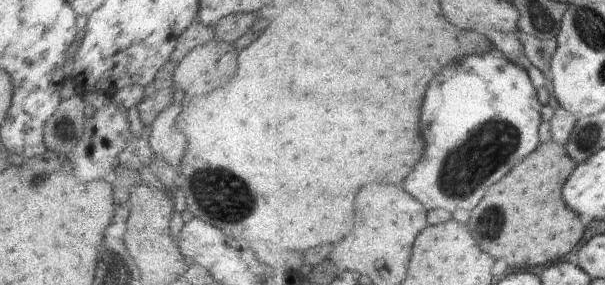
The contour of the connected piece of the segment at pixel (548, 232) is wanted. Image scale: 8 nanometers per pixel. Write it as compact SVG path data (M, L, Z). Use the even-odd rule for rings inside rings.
M553 139L542 143L527 159L524 165L516 167L516 173L510 173L488 193L484 205L476 207L470 221L472 233L476 233L476 239L488 253L496 259L508 259L512 267L520 269L564 261L578 245L585 245L584 235L588 231L580 215L568 207L562 195L564 185L580 164L570 155L567 146ZM534 217L538 217L538 223Z

